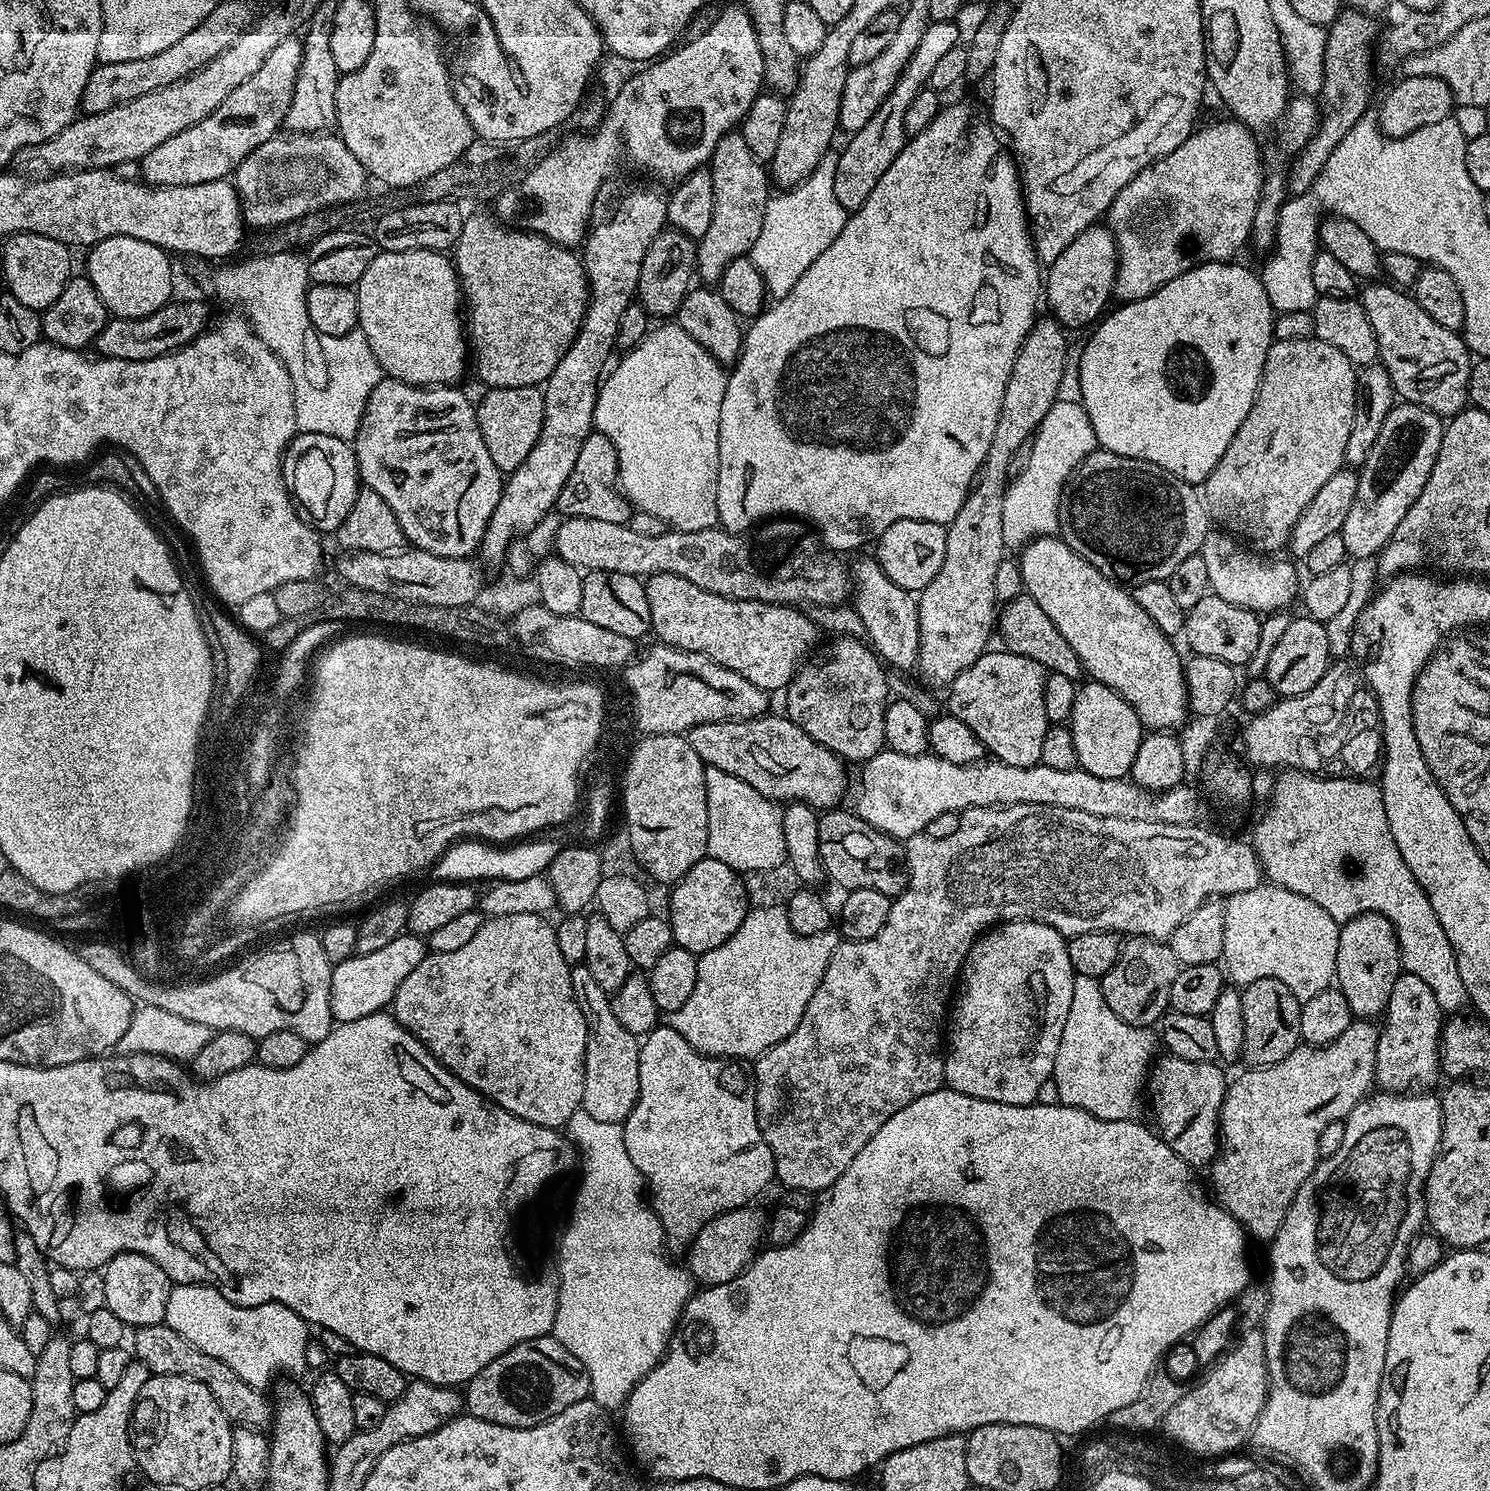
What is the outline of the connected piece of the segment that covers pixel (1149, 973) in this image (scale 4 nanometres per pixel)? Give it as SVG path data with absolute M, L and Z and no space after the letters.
M1148 936L1127 937L1120 945L1118 962L1114 962L1114 966L1110 966L1110 970L1106 970L1106 974L1099 977L1102 998L1106 998L1106 1006L1110 1006L1110 1010L1114 1010L1114 1014L1118 1014L1118 1018L1122 1018L1122 1022L1135 1028L1151 1029L1153 1026L1159 1025L1161 1016L1169 1011L1170 986L1174 986L1174 978L1178 978L1181 967L1171 943L1152 940Z

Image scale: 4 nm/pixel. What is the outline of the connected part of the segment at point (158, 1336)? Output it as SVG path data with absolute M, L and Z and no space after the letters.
M155 1324L154 1326L142 1326L135 1329L130 1348L134 1353L135 1359L139 1363L147 1366L149 1373L154 1376L189 1376L194 1378L194 1382L202 1382L214 1394L214 1398L222 1406L222 1414L233 1425L242 1428L254 1428L264 1430L273 1423L274 1408L263 1391L252 1388L226 1362L218 1362L218 1358L210 1358L210 1354L205 1354L203 1350L198 1350L194 1342L186 1342L182 1334L178 1334L174 1329L166 1324Z

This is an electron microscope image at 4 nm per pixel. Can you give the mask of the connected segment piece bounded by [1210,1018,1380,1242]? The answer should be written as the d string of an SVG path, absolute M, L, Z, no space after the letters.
M1368 1018L1353 1019L1352 1024L1346 1030L1342 1030L1342 1034L1338 1034L1338 1038L1334 1038L1334 1042L1315 1046L1299 1046L1277 1064L1264 1067L1249 1067L1236 1081L1233 1079L1229 1083L1228 1091L1224 1093L1224 1101L1220 1107L1220 1127L1218 1129L1216 1157L1210 1165L1213 1188L1211 1188L1211 1191L1214 1193L1220 1207L1227 1210L1239 1222L1249 1237L1257 1236L1258 1239L1264 1240L1264 1242L1270 1242L1275 1238L1282 1226L1282 1222L1286 1218L1288 1207L1292 1205L1298 1190L1304 1185L1306 1178L1310 1178L1310 1174L1316 1169L1316 1165L1321 1159L1320 1151L1318 1150L1320 1132L1330 1122L1338 1122L1348 1117L1354 1110L1354 1106L1369 1095L1370 1089L1368 1087L1373 1087L1376 1079L1376 1051L1378 1050L1378 1038L1380 1037L1380 1028L1372 1024L1375 1023Z

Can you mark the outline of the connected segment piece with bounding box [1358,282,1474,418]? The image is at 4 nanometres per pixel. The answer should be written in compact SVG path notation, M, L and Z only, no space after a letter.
M1388 282L1376 283L1365 283L1358 299L1366 310L1366 318L1370 318L1370 326L1374 326L1380 351L1378 360L1390 374L1397 397L1442 418L1457 416L1468 404L1468 379L1474 363L1463 335L1434 322L1407 291Z

